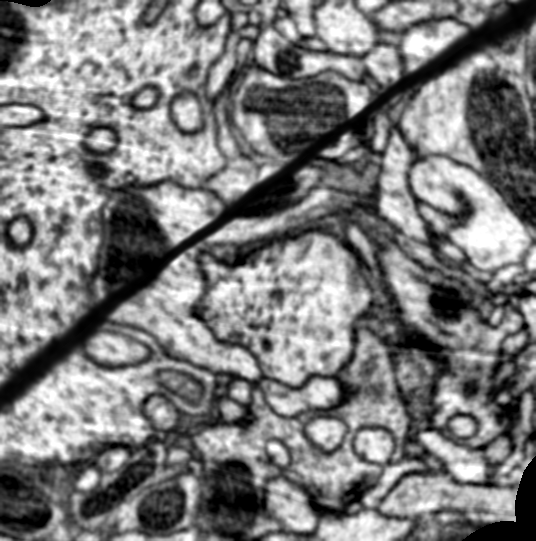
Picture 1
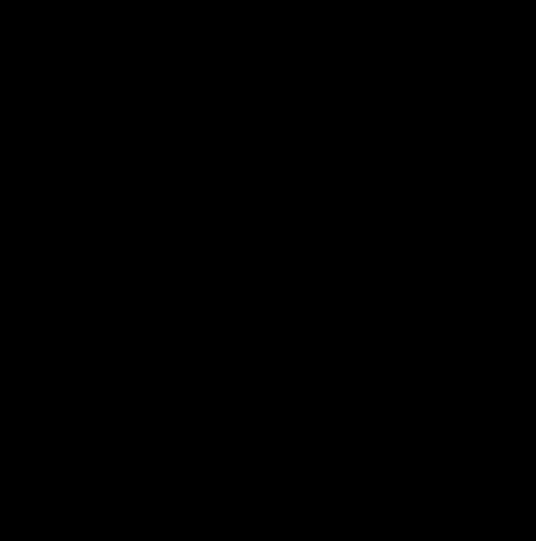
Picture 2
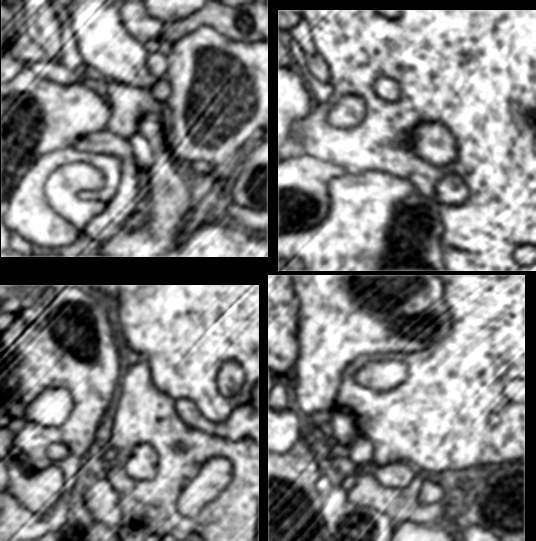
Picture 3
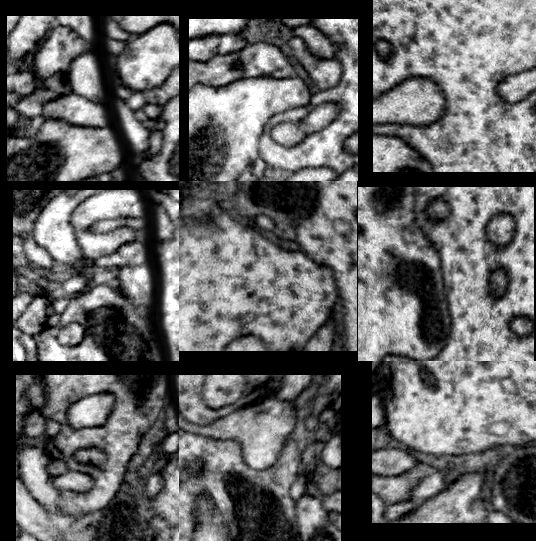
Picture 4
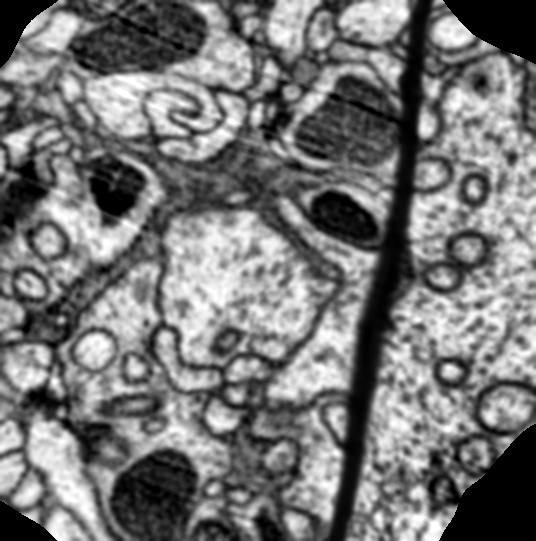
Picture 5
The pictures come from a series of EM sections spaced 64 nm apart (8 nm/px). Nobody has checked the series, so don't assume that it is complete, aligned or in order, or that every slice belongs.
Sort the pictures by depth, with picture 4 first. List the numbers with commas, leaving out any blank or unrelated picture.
4, 3, 5, 1

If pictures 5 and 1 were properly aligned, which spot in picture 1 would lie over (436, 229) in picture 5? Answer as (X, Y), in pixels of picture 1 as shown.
(139, 145)

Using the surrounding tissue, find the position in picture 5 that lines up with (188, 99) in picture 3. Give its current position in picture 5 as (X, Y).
(315, 112)

